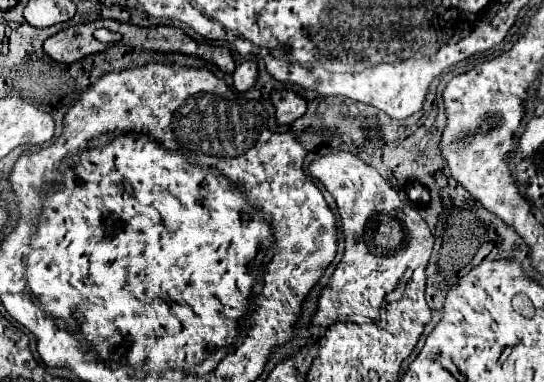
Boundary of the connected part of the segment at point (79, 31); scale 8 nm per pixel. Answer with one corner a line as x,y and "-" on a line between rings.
97,22
69,26
57,32
55,36
47,38
43,48
57,62
65,62
65,64
77,62
81,60
81,56
89,56
93,52
99,52
101,48
107,48
107,44
101,44
93,38
95,30
97,30

